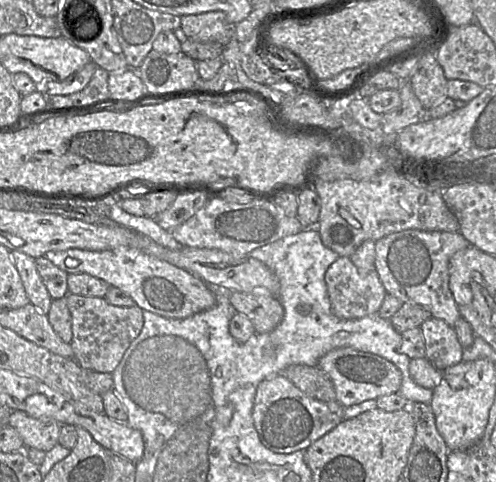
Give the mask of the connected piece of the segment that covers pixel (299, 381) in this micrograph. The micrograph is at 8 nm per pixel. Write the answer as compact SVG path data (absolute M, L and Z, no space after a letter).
M293 364L282 373L307 396L323 402L337 401L333 382L318 366Z

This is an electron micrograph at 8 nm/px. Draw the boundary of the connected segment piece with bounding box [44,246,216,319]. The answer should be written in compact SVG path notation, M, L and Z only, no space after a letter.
M118 246L103 251L71 248L65 251L49 251L44 256L68 274L87 273L104 280L109 285L119 288L126 295L130 296L142 310L147 310L166 318L187 318L195 313L211 308L216 302L215 294L199 277L136 248Z

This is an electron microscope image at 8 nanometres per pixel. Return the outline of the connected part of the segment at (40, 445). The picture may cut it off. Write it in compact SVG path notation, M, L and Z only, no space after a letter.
M14 410L8 426L20 435L24 448L35 448L48 452L57 443L61 425L52 419L36 419L23 411Z

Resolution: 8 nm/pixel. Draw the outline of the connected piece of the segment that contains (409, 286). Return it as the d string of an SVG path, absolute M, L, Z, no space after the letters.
M403 230L375 241L375 269L388 294L400 299L402 303L410 302L426 307L432 317L453 327L461 314L449 289L449 262L457 251L470 245L460 232Z

